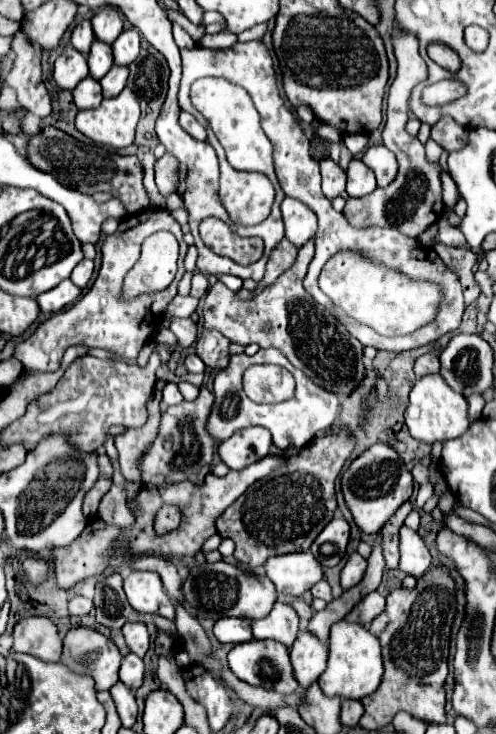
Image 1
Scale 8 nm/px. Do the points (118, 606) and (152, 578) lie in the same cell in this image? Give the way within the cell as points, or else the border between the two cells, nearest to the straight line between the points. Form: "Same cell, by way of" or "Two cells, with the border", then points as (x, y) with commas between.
Two cells, with the border (124, 575), (123, 590), (129, 606), (132, 606), (133, 610), (173, 620)

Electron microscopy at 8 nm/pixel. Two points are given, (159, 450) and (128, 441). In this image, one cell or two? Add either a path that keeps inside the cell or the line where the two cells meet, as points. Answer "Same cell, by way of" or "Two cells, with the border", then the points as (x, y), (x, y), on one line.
Two cells, with the border (140, 486), (141, 477), (139, 470), (137, 470), (137, 460), (140, 460), (145, 450), (156, 438), (158, 429), (160, 429), (163, 409)

